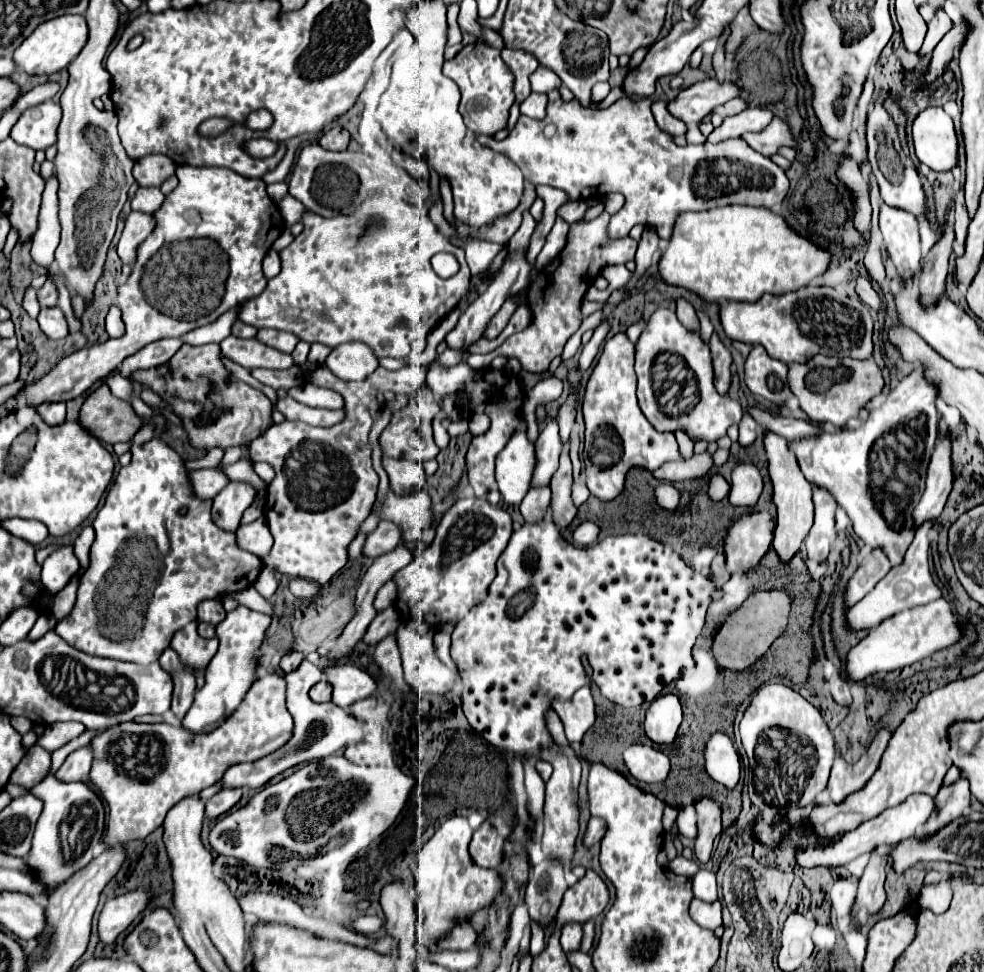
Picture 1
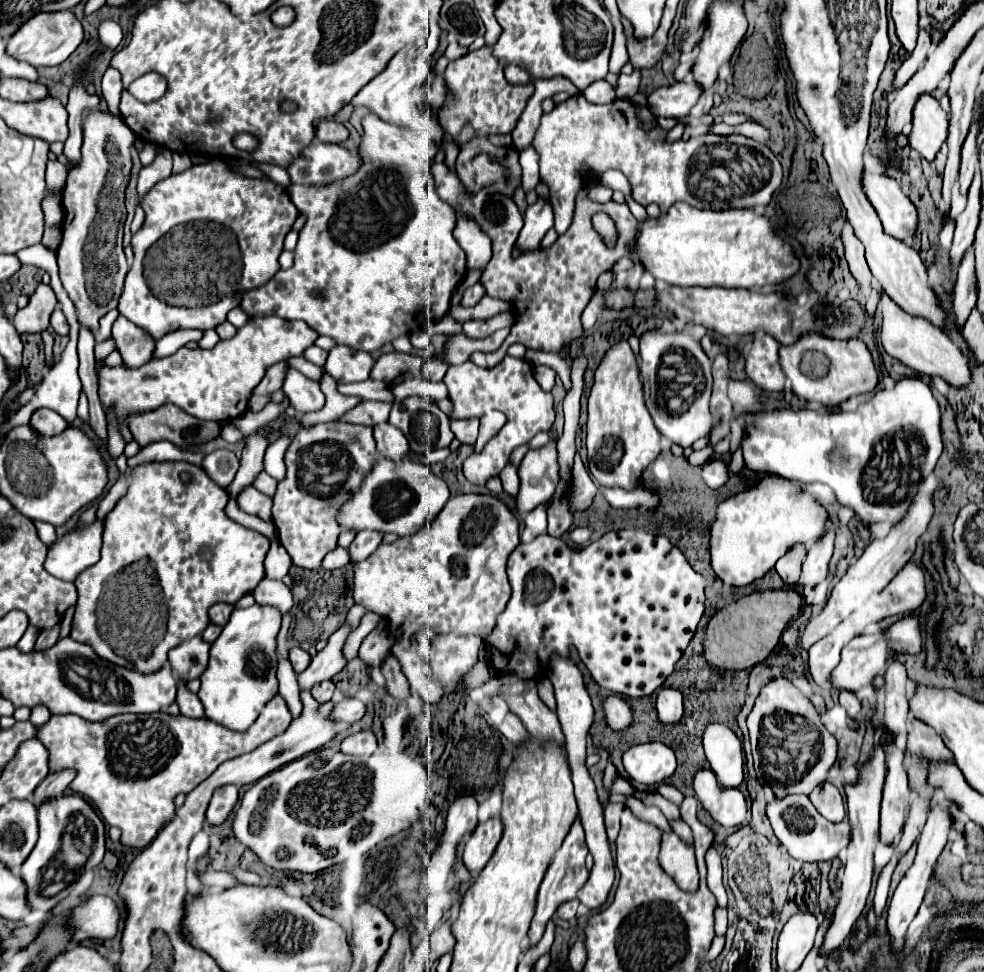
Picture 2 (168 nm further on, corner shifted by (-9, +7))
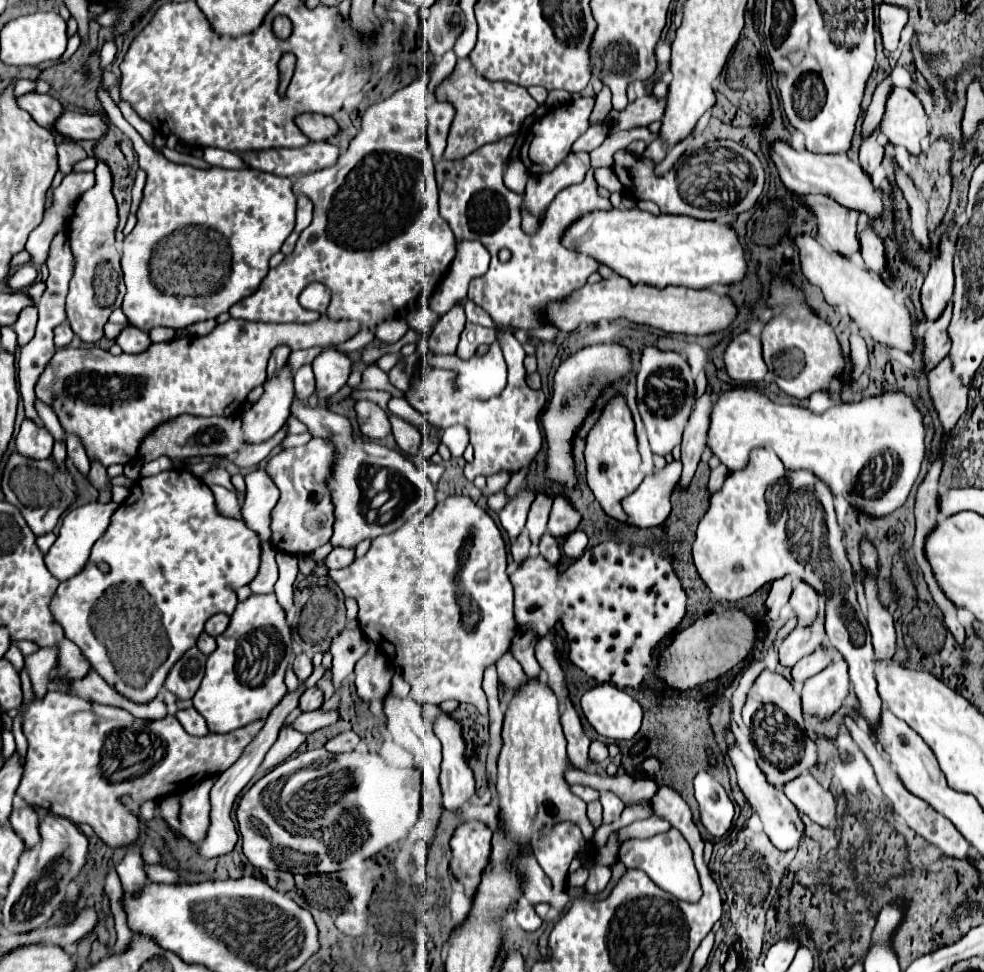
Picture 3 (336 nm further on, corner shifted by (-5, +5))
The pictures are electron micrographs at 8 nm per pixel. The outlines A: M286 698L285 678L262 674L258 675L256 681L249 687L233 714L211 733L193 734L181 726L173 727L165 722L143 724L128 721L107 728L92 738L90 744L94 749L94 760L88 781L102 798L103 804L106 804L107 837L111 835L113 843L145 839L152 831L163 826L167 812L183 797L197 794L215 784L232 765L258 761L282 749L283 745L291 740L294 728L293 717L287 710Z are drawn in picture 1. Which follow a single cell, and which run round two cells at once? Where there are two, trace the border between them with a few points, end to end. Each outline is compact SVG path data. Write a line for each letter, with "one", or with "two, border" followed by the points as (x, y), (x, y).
A: one

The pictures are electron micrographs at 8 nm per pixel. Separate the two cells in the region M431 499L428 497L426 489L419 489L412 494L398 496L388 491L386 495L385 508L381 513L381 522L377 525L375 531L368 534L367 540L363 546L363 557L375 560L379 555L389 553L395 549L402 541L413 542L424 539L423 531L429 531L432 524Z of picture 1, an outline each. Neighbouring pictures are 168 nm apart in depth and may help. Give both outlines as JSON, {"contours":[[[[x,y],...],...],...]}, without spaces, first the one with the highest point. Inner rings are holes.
{"contours":[[[[426,489],[398,496],[388,491],[381,520],[394,521],[402,529],[402,541],[413,542],[424,539],[423,531],[432,524],[431,499]]],[[[382,520],[375,531],[368,534],[363,546],[363,557],[375,560],[379,555],[389,553],[402,543],[402,529],[394,521]]]]}

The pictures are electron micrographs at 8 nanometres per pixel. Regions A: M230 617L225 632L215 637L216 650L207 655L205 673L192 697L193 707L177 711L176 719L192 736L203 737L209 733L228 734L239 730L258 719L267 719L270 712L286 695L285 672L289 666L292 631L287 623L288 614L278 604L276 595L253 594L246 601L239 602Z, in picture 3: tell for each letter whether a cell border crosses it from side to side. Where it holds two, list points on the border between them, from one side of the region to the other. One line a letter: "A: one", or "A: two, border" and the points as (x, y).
A: two, border (192, 707), (203, 717), (209, 732)

